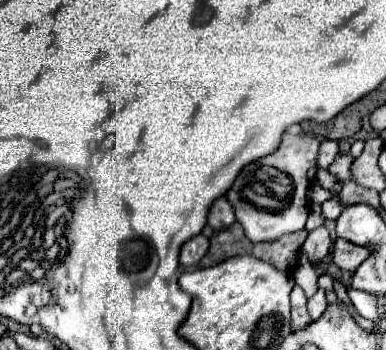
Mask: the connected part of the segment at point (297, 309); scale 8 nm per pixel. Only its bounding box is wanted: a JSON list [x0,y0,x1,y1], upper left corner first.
[290,286,310,332]

